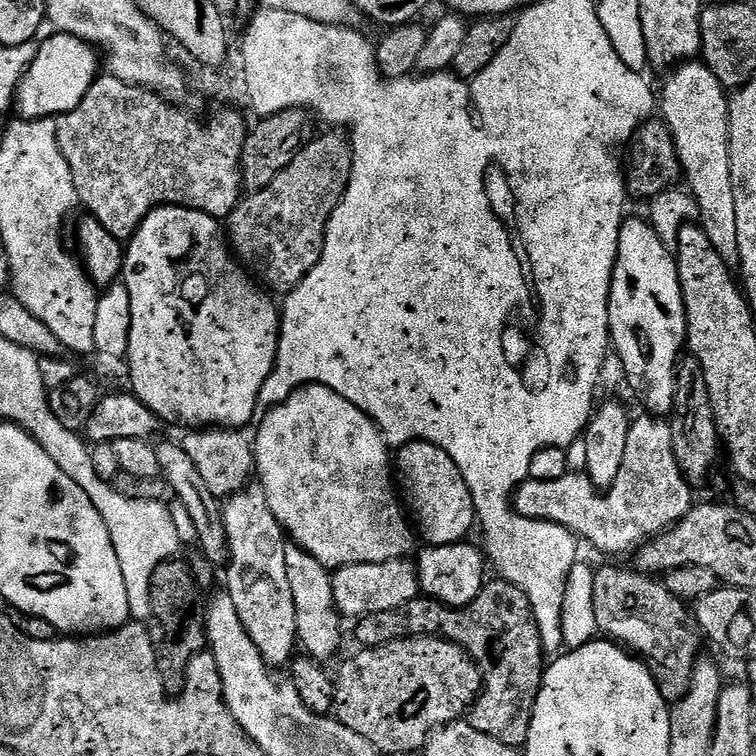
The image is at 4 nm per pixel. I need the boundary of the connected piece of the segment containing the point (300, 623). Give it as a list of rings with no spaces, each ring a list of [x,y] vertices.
[[[293,540],[286,541],[286,578],[295,604],[296,637],[303,651],[319,662],[327,662],[340,646],[342,618],[336,610],[331,573]]]

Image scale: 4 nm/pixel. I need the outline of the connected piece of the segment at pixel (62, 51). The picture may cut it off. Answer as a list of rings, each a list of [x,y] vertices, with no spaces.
[[[56,32],[49,40],[43,40],[39,41],[34,62],[30,62],[16,88],[14,108],[26,120],[47,120],[66,115],[78,106],[78,102],[82,102],[82,98],[86,98],[90,86],[98,79],[98,52],[91,44],[65,32]]]

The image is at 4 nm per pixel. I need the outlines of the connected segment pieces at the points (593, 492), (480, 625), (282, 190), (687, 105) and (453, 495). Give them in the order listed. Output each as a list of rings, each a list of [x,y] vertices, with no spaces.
[[[651,414],[635,417],[632,429],[626,438],[626,458],[622,462],[622,470],[618,470],[618,478],[612,487],[603,492],[592,485],[592,480],[583,471],[569,470],[557,481],[536,481],[527,479],[516,490],[513,507],[519,516],[531,520],[545,520],[547,524],[557,524],[581,541],[589,540],[600,552],[628,552],[645,543],[649,538],[658,537],[679,523],[694,505],[693,489],[684,475],[680,473],[678,462],[674,458],[672,438],[674,428],[663,419]]]
[[[492,578],[485,583],[478,598],[464,608],[448,608],[436,600],[417,598],[394,610],[361,616],[355,624],[361,649],[408,640],[411,636],[439,636],[464,649],[480,669],[482,681],[476,703],[467,713],[467,723],[511,748],[523,749],[527,745],[534,702],[544,680],[546,653],[530,598],[526,598],[518,586],[508,580]]]
[[[336,130],[329,132],[332,132],[329,136],[309,139],[296,153],[290,166],[286,166],[286,170],[282,170],[282,174],[278,174],[278,178],[274,178],[270,186],[260,192],[245,195],[236,209],[226,217],[226,236],[230,241],[231,251],[238,257],[239,263],[273,293],[293,292],[302,278],[310,274],[324,249],[324,231],[330,222],[330,214],[334,214],[348,188],[352,173],[352,145],[347,135],[339,136],[336,133],[339,131]]]
[[[685,62],[672,74],[664,84],[664,96],[662,92],[659,97],[659,111],[664,111],[662,119],[676,144],[683,179],[688,179],[690,195],[696,200],[699,223],[714,250],[718,250],[720,259],[730,266],[739,265],[738,214],[728,137],[729,93],[724,93],[726,85],[718,82],[716,75],[703,62]]]
[[[425,440],[404,444],[395,453],[394,472],[403,503],[411,515],[416,515],[414,524],[419,535],[424,535],[425,545],[459,544],[469,539],[468,531],[477,523],[476,507],[454,458],[446,450]]]

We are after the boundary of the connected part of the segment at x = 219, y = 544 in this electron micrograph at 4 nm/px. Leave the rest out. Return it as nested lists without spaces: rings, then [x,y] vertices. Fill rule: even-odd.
[[[179,443],[155,445],[158,454],[158,466],[160,476],[172,488],[173,497],[184,507],[184,512],[188,515],[188,520],[192,523],[192,528],[196,531],[196,536],[200,539],[200,548],[203,559],[213,566],[227,565],[228,558],[228,535],[224,529],[224,514],[217,497],[206,490],[206,482],[202,482],[202,474],[198,474],[198,466],[190,462],[186,450]]]

